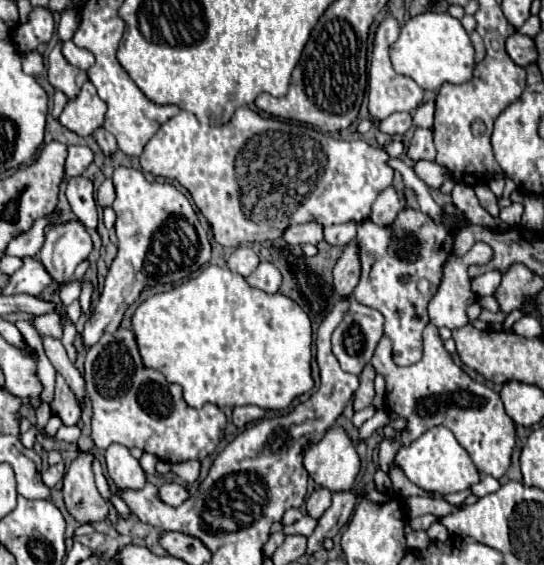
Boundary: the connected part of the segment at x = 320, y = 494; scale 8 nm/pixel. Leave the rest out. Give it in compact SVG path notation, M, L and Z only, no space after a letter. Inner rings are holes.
M317 489L307 499L307 513L315 519L319 519L329 507L331 507L331 491L329 489Z

